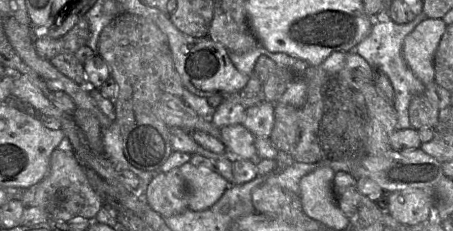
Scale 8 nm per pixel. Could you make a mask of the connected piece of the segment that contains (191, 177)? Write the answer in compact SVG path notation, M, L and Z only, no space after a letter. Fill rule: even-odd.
M187 162L180 173L188 189L188 209L203 211L212 207L229 187L227 180L215 170L196 168Z

